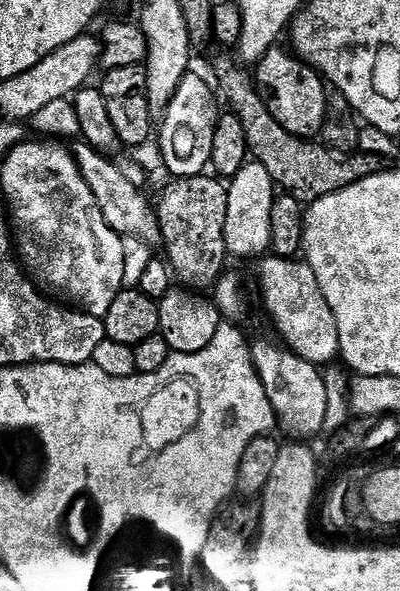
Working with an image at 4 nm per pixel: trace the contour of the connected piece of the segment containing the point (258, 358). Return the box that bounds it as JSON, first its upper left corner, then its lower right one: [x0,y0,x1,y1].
[251,342,331,440]

